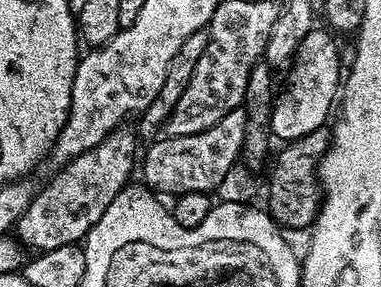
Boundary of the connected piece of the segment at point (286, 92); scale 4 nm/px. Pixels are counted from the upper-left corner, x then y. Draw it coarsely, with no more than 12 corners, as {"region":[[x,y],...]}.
{"region":[[325,28],[304,35],[271,108],[279,142],[323,128],[344,65]]}

